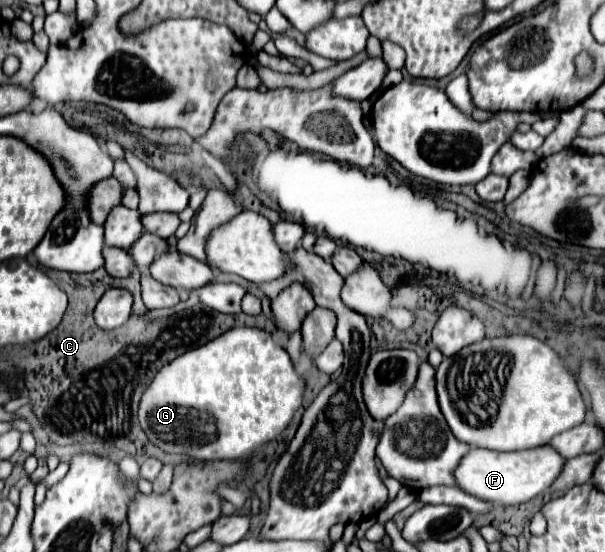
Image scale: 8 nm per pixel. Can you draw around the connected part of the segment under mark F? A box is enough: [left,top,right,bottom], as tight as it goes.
[456,446,564,504]

